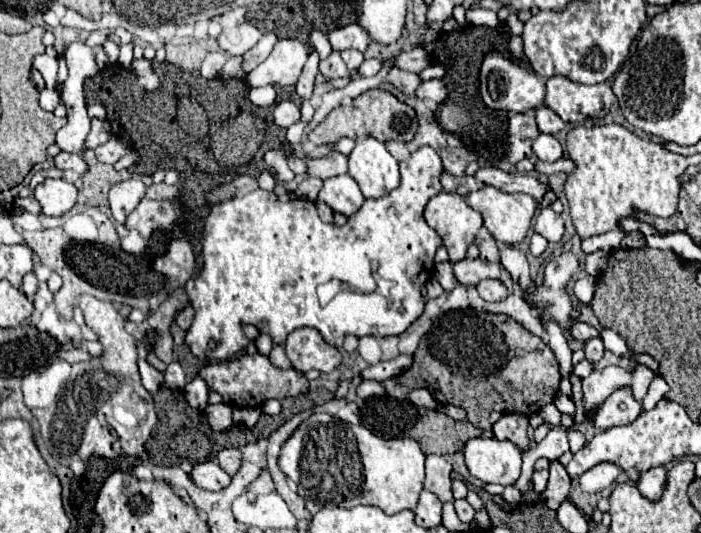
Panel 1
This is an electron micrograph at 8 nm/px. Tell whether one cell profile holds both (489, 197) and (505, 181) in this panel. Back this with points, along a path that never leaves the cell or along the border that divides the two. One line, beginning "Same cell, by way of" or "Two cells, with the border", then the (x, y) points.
Two cells, with the border (485, 185), (493, 186), (508, 194), (529, 194), (539, 203)

